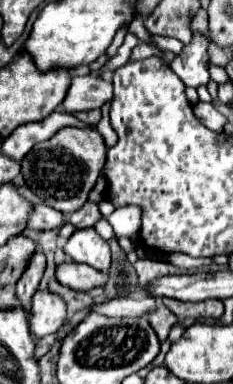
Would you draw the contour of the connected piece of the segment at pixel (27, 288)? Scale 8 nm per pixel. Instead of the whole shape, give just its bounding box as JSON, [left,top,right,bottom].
[16,251,46,319]

